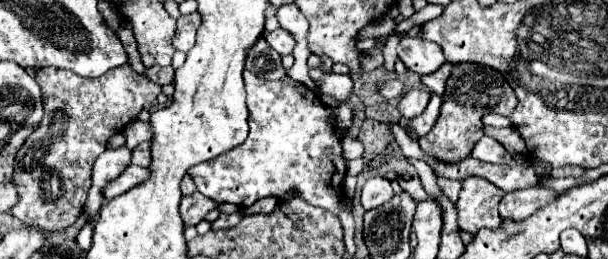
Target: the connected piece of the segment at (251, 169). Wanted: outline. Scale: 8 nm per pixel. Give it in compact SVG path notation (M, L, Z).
M244 70L244 84L246 84L246 104L248 104L248 124L250 124L250 134L246 142L238 148L232 148L230 152L216 156L214 160L196 164L194 168L188 170L192 176L196 190L202 192L204 196L212 198L214 202L232 202L238 206L252 206L260 198L266 196L276 196L278 200L286 200L286 192L296 188L302 194L302 200L306 200L312 206L320 206L324 210L330 210L332 214L338 214L340 200L342 200L342 180L346 176L346 162L342 158L342 146L340 146L340 136L336 136L326 118L328 110L320 102L318 96L314 96L312 90L306 86L290 80L288 76L282 80L264 80L252 74L250 70Z

